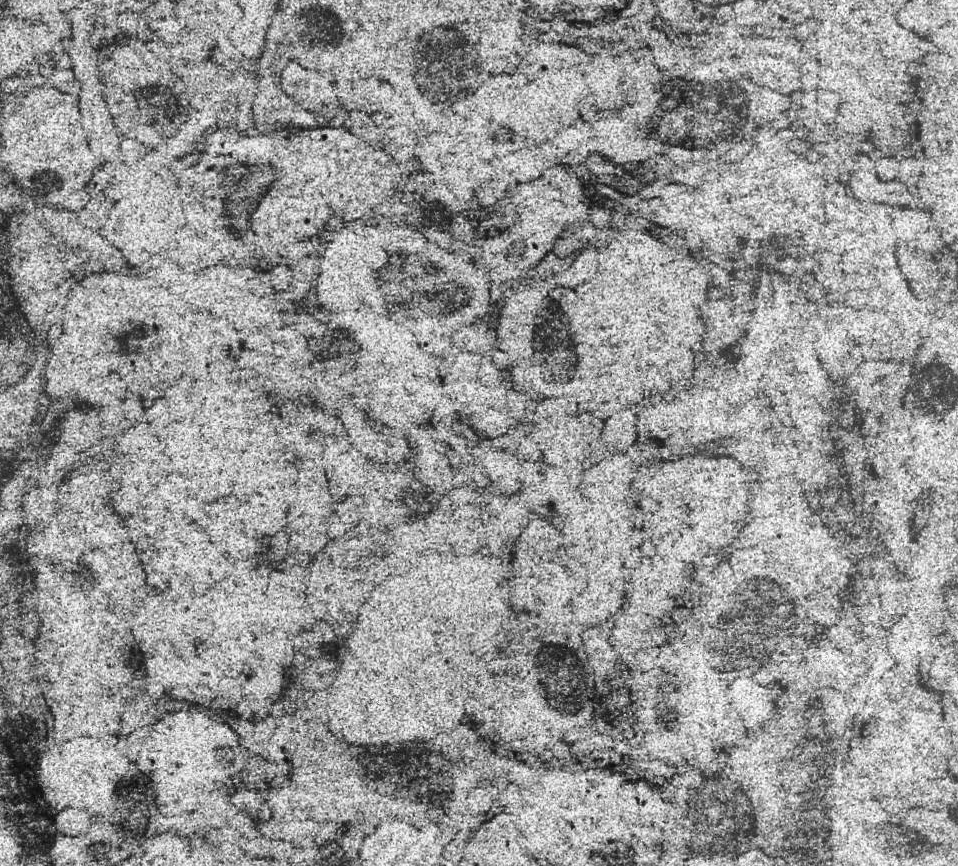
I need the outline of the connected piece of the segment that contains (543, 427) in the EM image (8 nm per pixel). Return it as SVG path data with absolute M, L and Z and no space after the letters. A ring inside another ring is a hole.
M543 399L533 417L531 417L531 425L529 425L529 437L535 439L539 451L541 451L541 459L553 467L561 467L567 475L567 481L571 487L579 487L579 477L581 477L581 459L583 459L583 427L579 425L579 421L575 417L571 417L565 411L565 399Z

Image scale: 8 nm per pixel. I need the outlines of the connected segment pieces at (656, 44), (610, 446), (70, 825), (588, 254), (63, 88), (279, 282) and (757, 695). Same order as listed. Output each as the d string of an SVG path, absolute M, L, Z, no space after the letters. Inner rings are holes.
M659 29L649 31L649 41L647 43L649 43L649 49L651 49L653 57L655 57L655 65L659 69L669 69L675 63L673 45Z
M629 409L617 411L605 421L603 445L609 453L623 453L637 443L635 415Z
M59 807L55 813L55 827L65 835L83 835L91 825L91 817L75 807Z
M587 247L579 253L577 261L569 267L569 271L563 275L561 279L561 287L565 289L577 289L579 285L591 281L597 275L597 267L595 267L595 259L597 259L597 251Z
M55 69L53 75L51 75L51 79L49 79L49 83L51 83L57 91L61 91L61 93L65 93L65 95L73 95L73 73L71 73L71 71Z
M275 265L275 267L271 269L269 277L271 277L271 283L273 283L273 287L275 287L277 291L285 291L285 289L289 287L289 283L291 283L291 271L289 271L289 267L285 267L285 265Z
M733 679L727 687L727 703L745 731L761 729L771 715L771 693L753 679Z

